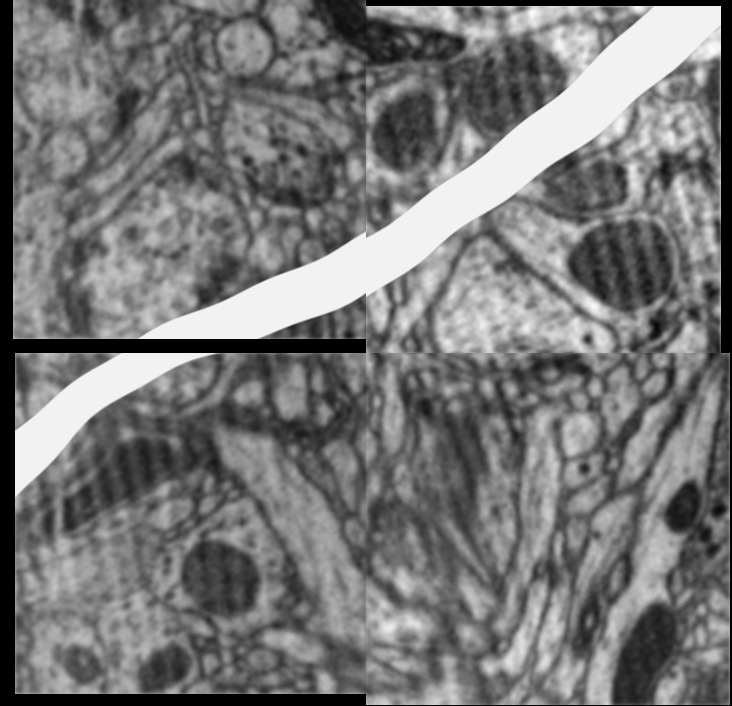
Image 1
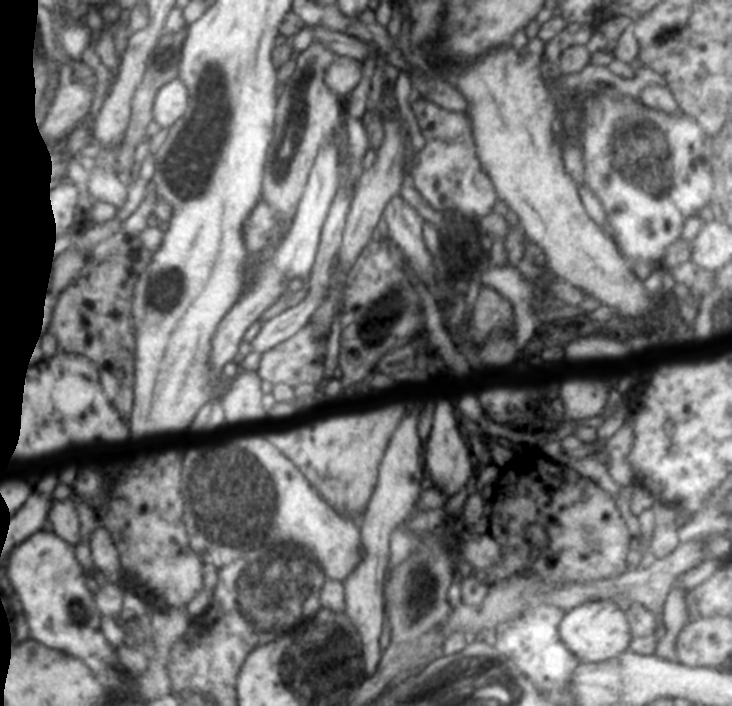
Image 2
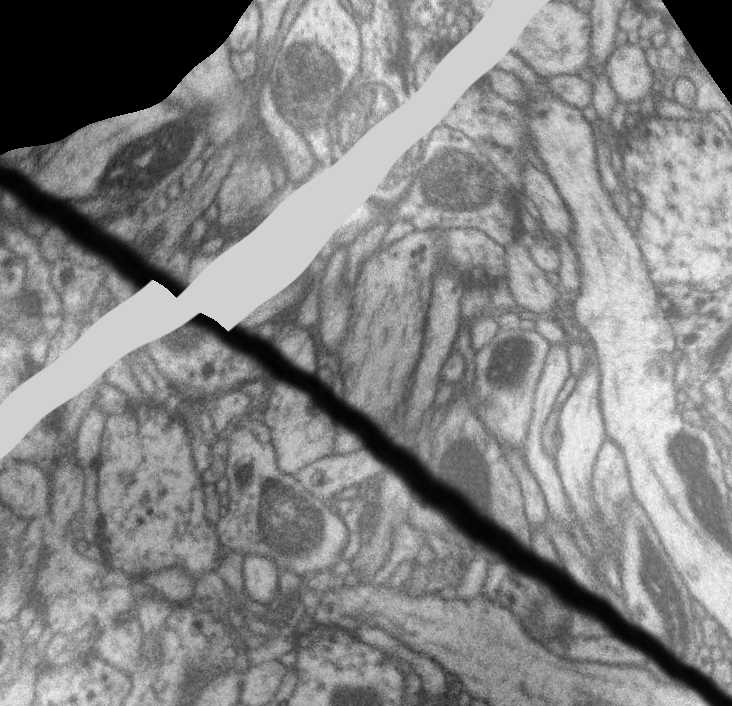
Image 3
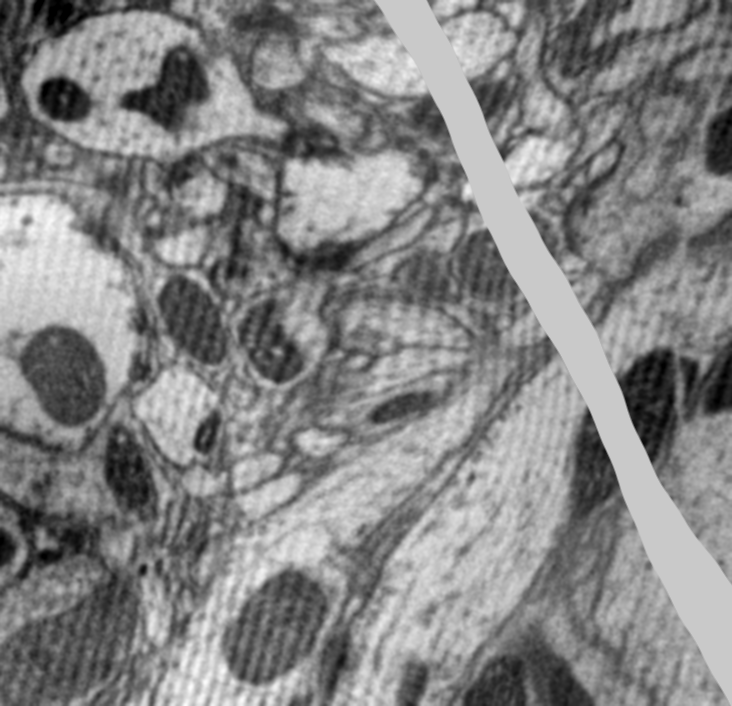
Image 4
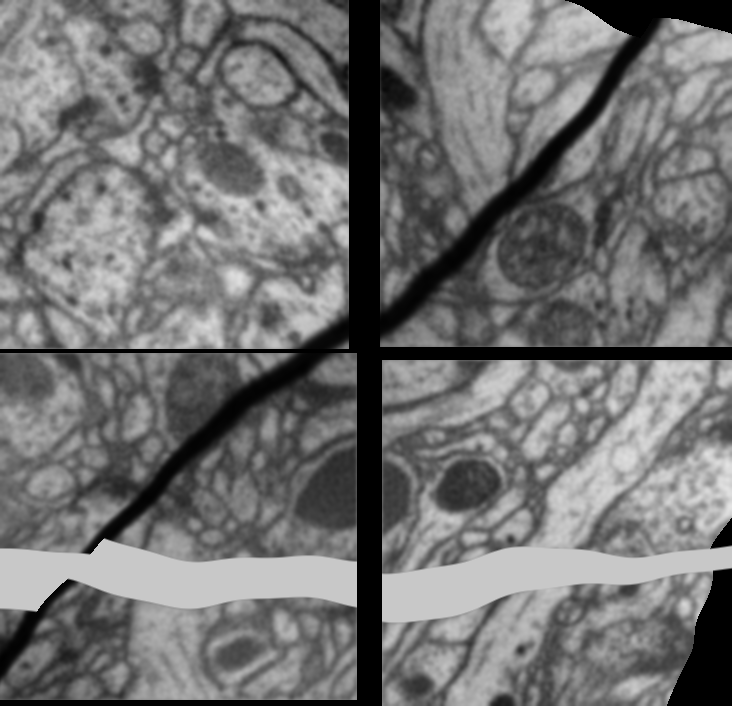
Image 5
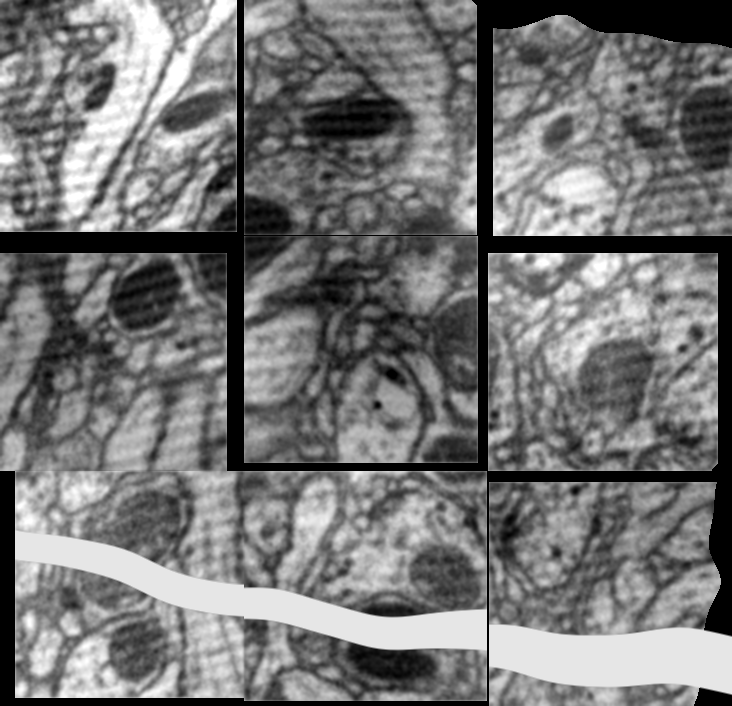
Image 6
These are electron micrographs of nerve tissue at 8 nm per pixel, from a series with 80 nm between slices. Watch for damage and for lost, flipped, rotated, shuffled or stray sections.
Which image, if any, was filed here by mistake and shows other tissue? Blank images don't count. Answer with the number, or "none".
4

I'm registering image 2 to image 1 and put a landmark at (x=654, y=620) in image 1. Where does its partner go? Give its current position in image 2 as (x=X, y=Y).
(x=193, y=178)

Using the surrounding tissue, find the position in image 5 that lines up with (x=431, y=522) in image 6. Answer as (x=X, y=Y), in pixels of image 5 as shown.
(x=248, y=224)

